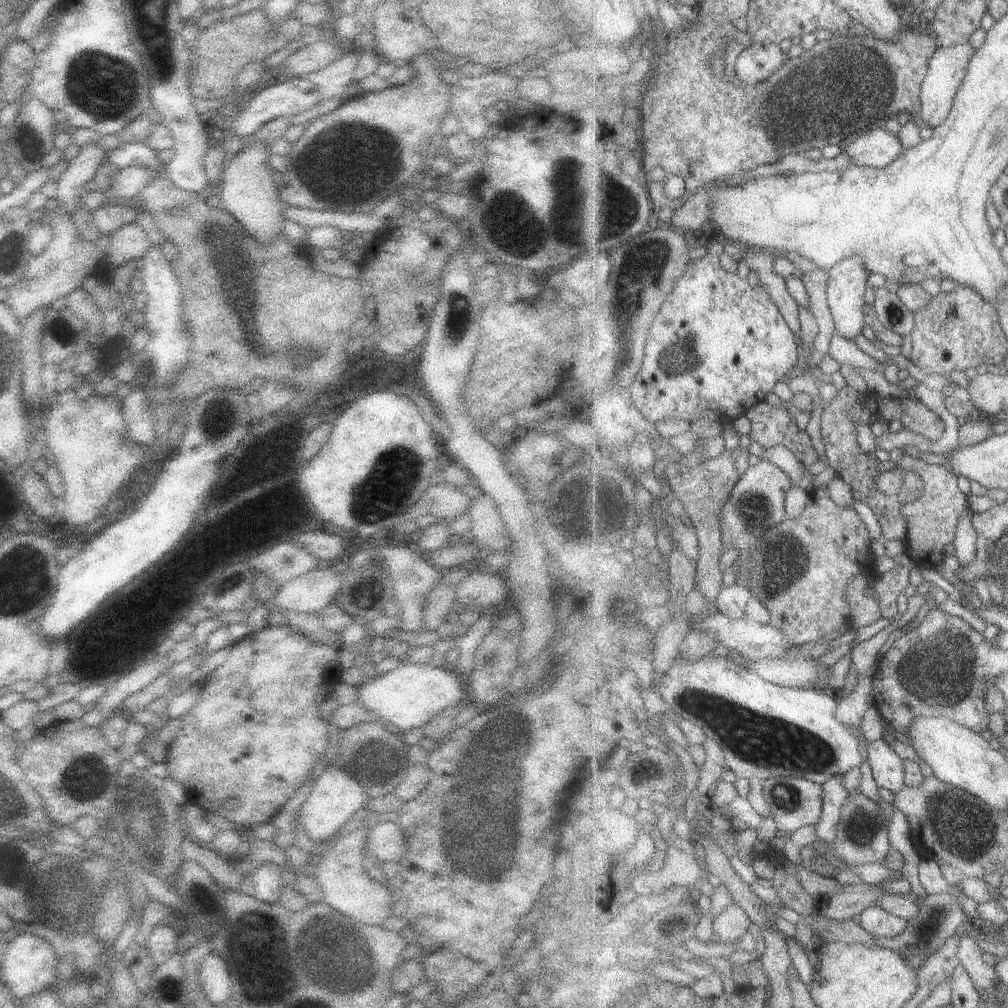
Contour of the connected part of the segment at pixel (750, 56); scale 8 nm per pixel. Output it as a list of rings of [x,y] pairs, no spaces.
[[[760,42],[743,49],[735,70],[744,86],[756,86],[771,78],[789,60],[780,44]]]

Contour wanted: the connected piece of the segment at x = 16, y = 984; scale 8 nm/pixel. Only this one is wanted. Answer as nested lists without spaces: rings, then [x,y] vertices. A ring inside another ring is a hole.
[[[22,934],[9,940],[8,947],[3,957],[1,957],[1,978],[11,997],[22,1003],[24,998],[42,992],[50,986],[54,987],[58,982],[58,958],[53,947],[40,936],[32,934]]]

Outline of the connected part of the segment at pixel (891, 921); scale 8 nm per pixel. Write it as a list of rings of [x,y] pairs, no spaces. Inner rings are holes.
[[[871,905],[861,914],[861,926],[872,935],[895,938],[900,936],[908,929],[910,922],[900,916],[895,916],[890,912],[880,908],[880,906]]]

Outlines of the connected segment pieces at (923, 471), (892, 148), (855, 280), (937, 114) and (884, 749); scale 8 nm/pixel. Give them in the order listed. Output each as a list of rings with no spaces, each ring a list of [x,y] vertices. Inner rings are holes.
[[[904,455],[896,468],[882,473],[878,480],[878,487],[886,494],[894,495],[904,490],[904,476],[906,472],[918,472],[925,483],[924,494],[916,500],[906,504],[902,514],[908,520],[911,531],[906,541],[907,553],[914,560],[944,560],[944,550],[948,544],[955,543],[956,534],[959,531],[960,518],[970,509],[970,500],[966,492],[960,488],[960,480],[956,472],[952,472],[946,465],[928,464],[912,456]]]
[[[875,128],[860,134],[858,140],[845,148],[855,166],[885,168],[906,152],[899,134],[884,128]]]
[[[850,256],[827,271],[830,274],[829,304],[836,322],[837,332],[844,338],[862,341],[862,332],[867,325],[866,292],[870,288],[868,278],[871,274],[866,266],[866,258],[864,256]]]
[[[969,42],[948,48],[939,48],[936,55],[931,59],[928,75],[921,87],[923,108],[917,120],[922,125],[936,128],[948,120],[955,107],[956,96],[959,95],[960,86],[964,83],[970,64],[977,53],[978,48],[974,48]]]
[[[882,738],[872,742],[866,753],[873,767],[873,778],[884,794],[896,794],[907,787],[906,760],[895,750],[895,745]]]

